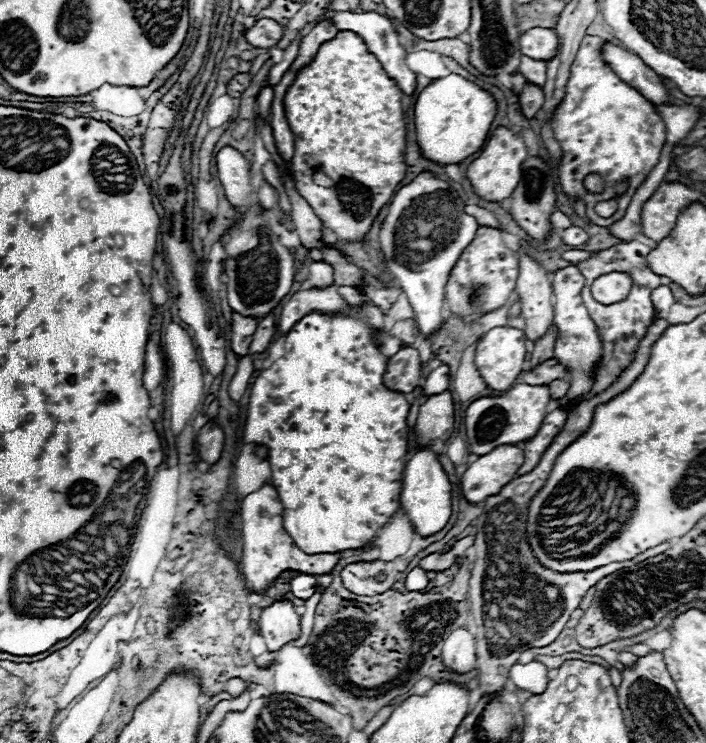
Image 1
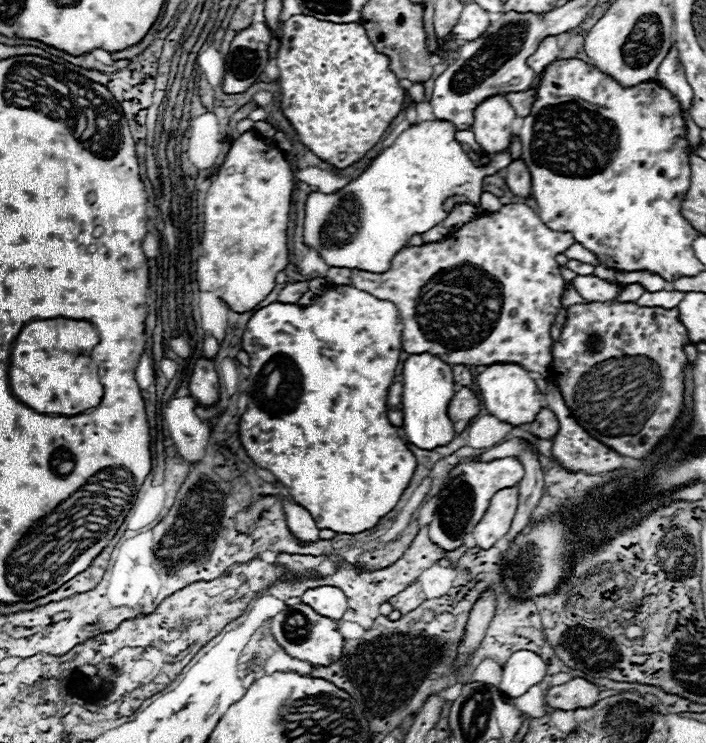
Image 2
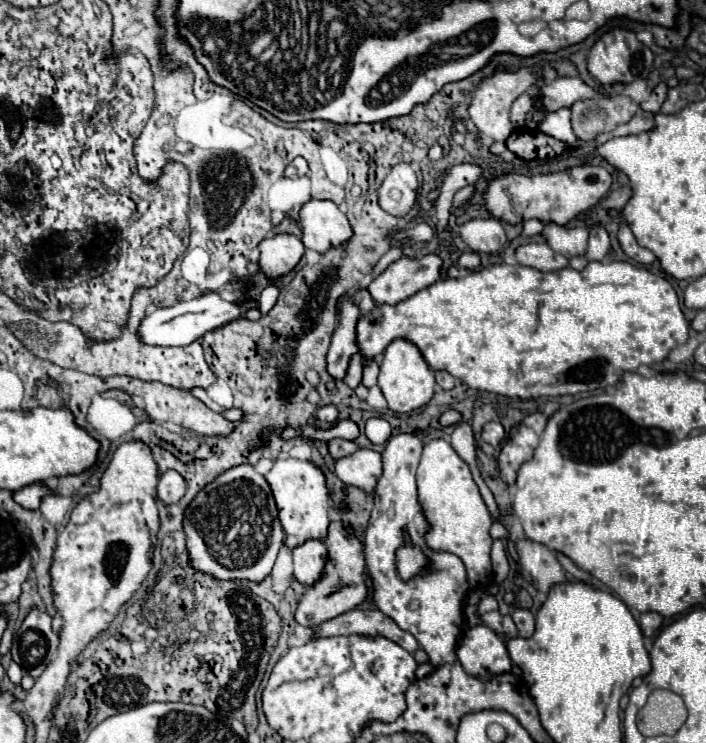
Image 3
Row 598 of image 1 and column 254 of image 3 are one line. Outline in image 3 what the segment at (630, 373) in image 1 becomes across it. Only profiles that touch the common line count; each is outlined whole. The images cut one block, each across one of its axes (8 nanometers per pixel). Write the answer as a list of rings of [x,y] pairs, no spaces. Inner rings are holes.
[[[250,464],[230,468],[198,492],[186,508],[184,534],[190,564],[220,580],[246,578],[262,582],[270,574],[276,554],[284,544],[284,530],[278,520],[272,490],[266,478]]]

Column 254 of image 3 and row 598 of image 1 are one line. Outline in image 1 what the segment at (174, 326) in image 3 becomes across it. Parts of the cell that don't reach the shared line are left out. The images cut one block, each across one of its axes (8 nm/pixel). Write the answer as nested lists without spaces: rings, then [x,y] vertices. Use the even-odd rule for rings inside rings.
[[[298,574],[296,578],[292,578],[290,584],[292,584],[292,594],[302,600],[308,600],[316,592],[316,576],[312,574]]]

